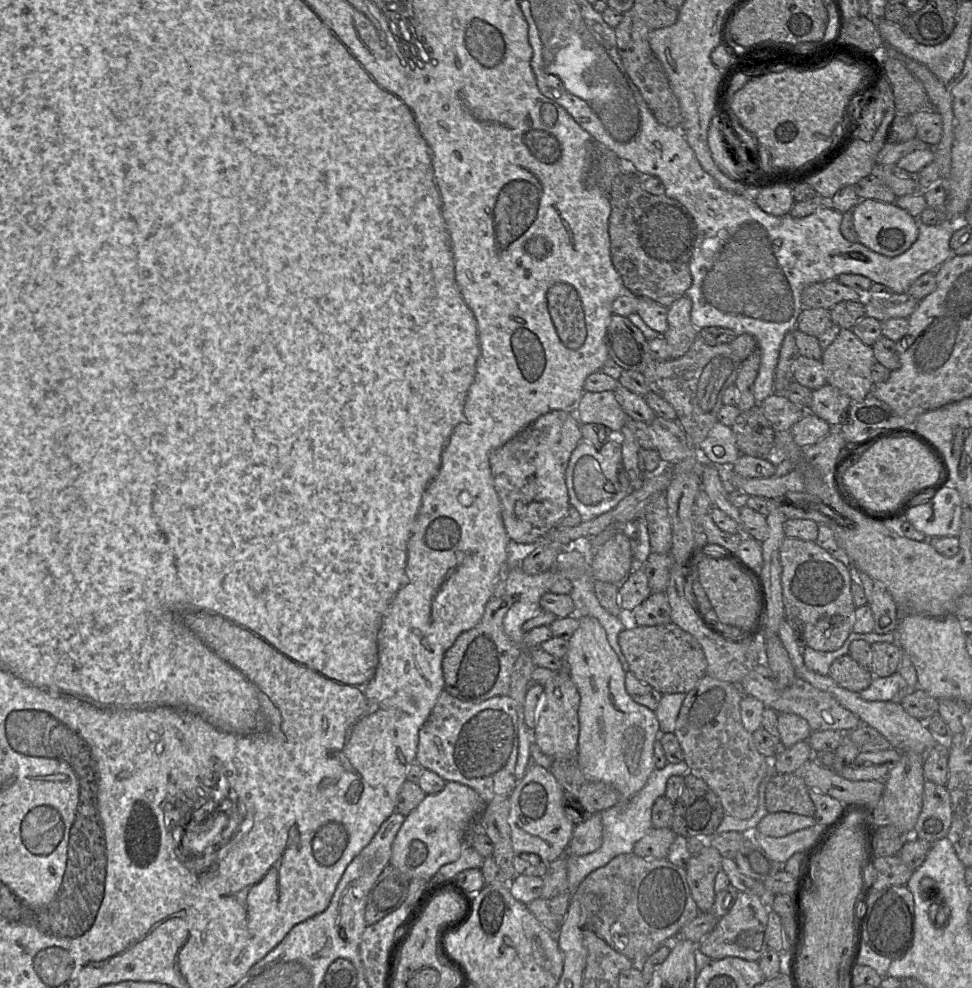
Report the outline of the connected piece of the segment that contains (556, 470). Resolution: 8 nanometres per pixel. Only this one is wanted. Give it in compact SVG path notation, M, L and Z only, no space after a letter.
M554 410L540 416L503 446L490 452L494 486L501 501L503 523L510 541L529 544L546 539L547 534L558 527L558 523L566 516L571 505L565 471L572 452L582 441L581 425L573 418L572 413Z

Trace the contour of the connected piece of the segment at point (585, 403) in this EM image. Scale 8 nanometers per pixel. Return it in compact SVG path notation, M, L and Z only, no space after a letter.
M585 391L578 402L577 415L582 424L602 424L612 432L621 432L628 420L613 391Z

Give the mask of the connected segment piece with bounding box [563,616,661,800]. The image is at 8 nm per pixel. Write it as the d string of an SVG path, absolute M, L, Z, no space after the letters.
M580 616L579 626L568 640L564 663L580 695L579 736L576 762L584 776L612 786L622 800L638 793L656 769L654 742L660 737L655 712L636 703L626 691L626 673L600 622Z

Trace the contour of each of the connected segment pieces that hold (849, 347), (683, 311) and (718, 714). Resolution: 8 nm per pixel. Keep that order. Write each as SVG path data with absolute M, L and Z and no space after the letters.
M851 329L840 330L836 339L823 350L821 362L827 384L849 396L853 402L863 401L872 394L874 382L871 378L871 369L876 362L873 349L864 344Z
M683 295L667 311L667 331L662 335L669 345L671 359L682 357L698 336L698 329L691 322L691 299Z
M704 675L696 686L686 693L673 732L683 750L689 772L704 780L720 798L725 813L737 819L749 819L754 815L758 807L759 785L775 773L772 771L772 761L759 753L752 734L742 724L740 702L743 696L739 684Z

